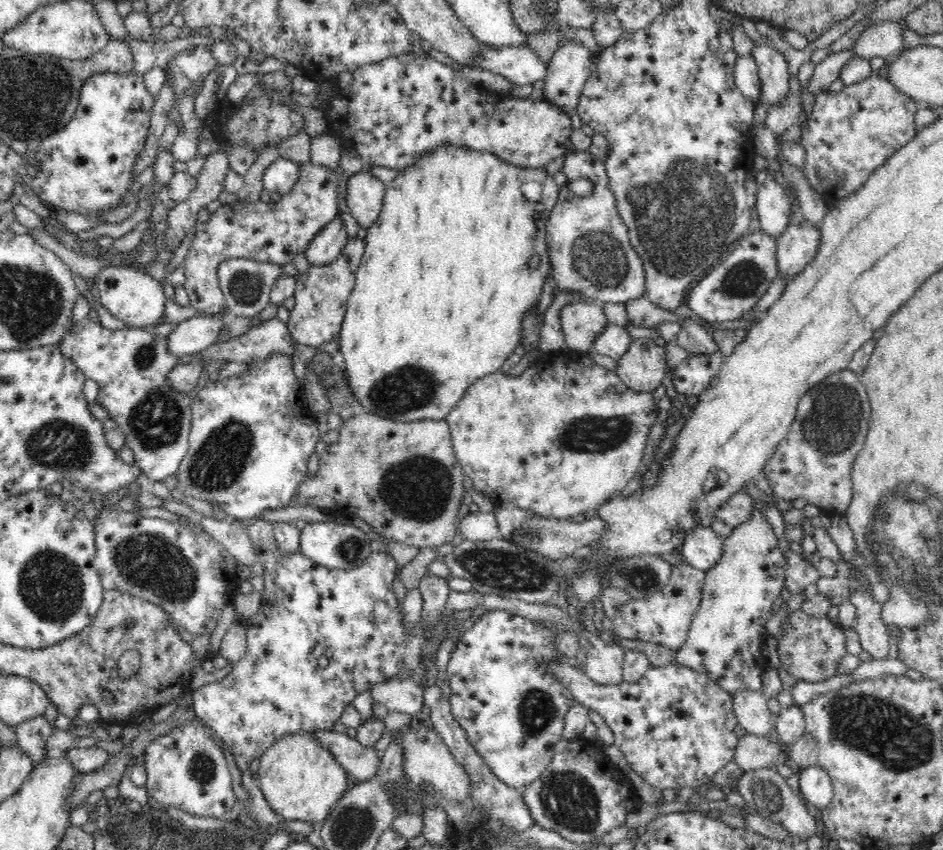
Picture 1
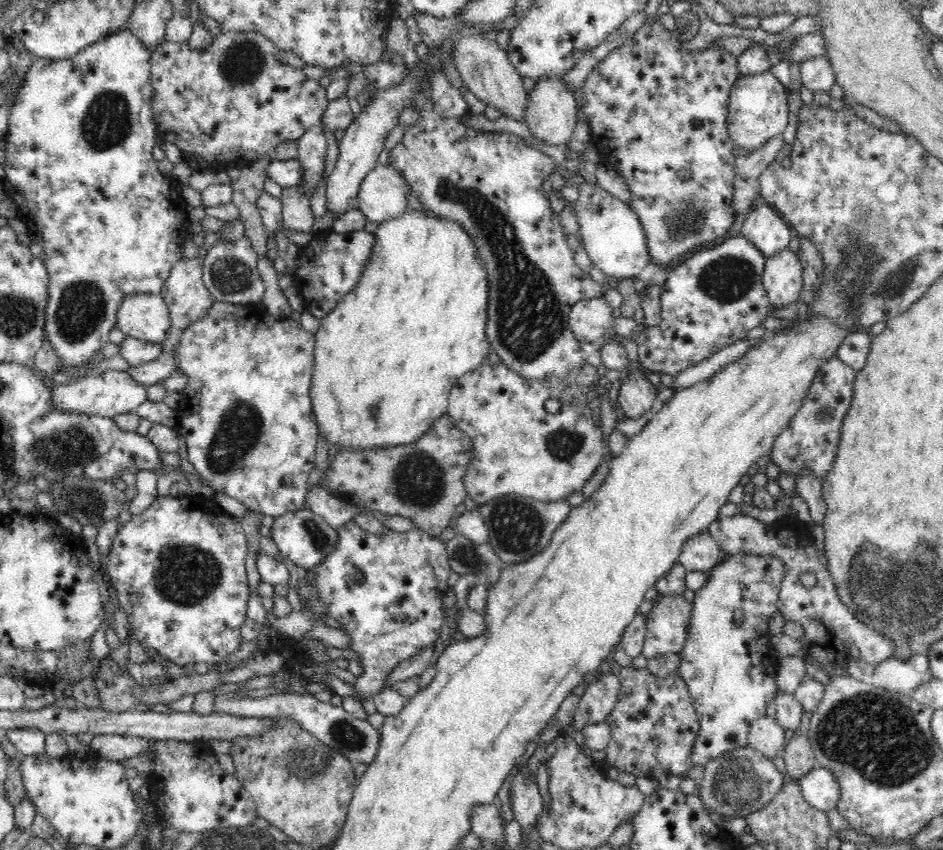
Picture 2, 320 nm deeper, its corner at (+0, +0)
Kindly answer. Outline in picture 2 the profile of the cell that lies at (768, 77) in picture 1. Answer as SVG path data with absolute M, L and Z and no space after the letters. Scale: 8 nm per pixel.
M771 71L742 75L732 85L728 99L727 129L735 146L755 151L786 130L788 92Z

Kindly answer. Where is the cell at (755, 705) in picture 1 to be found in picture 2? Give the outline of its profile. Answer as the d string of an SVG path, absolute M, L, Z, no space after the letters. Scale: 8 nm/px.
M764 716L752 722L747 742L752 749L774 759L785 749L789 735L776 719Z

